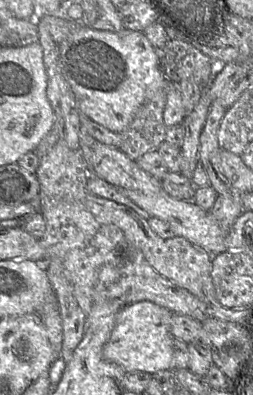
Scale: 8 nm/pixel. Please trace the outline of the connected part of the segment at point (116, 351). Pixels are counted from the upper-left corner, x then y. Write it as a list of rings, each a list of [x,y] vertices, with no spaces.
[[[151,301],[124,305],[116,315],[111,335],[103,347],[103,358],[119,365],[126,372],[143,371],[150,374],[172,368],[175,352],[170,332],[173,312]]]

